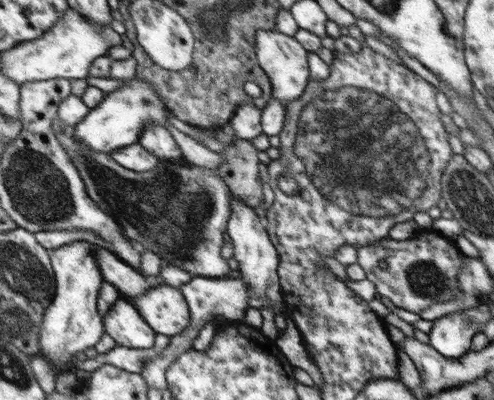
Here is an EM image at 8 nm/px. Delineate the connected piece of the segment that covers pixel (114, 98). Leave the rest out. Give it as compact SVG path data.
M131 78L131 80L123 81L126 82L125 86L117 88L115 92L109 92L100 104L91 110L89 114L80 121L75 128L73 128L74 137L83 141L92 151L101 151L104 153L111 154L115 149L123 148L139 142L143 129L149 125L149 123L155 123L161 127L165 127L169 123L167 118L167 112L165 112L165 102L160 99L160 96L155 94L155 90L151 86L147 86L143 80L139 78Z

